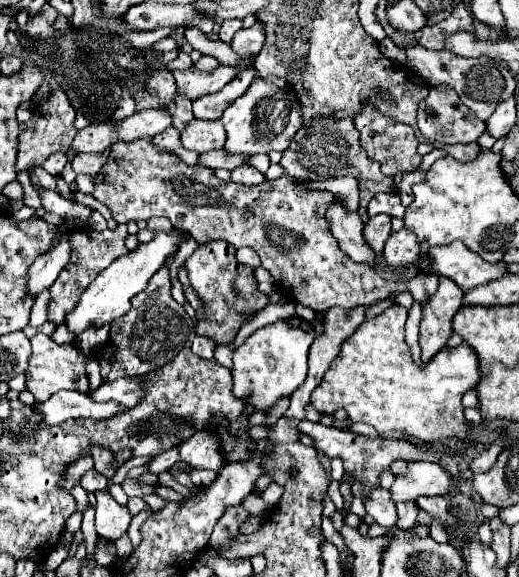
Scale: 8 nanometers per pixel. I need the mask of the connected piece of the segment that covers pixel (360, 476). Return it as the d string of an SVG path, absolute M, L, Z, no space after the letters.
M309 420L301 422L301 432L313 438L313 446L315 446L317 452L325 454L329 460L341 458L345 472L347 472L347 474L353 474L353 478L355 478L355 484L351 486L351 488L353 488L353 494L355 494L353 514L359 516L361 522L363 522L363 518L365 518L365 506L363 506L363 500L359 500L359 498L365 498L367 492L379 484L379 474L381 474L383 470L387 470L393 460L397 460L397 458L407 460L407 462L411 462L411 460L439 462L439 460L441 460L441 458L439 458L437 454L433 454L429 448L417 448L417 446L413 446L413 444L409 444L409 442L403 442L403 440L395 440L395 438L389 438L389 440L385 440L385 438L369 440L369 438L365 438L365 436L359 436L359 434L353 434L353 432L343 432L343 430L337 430L337 428L333 428L333 426L327 428L327 426L321 426L321 424L317 424L317 422L309 422Z

